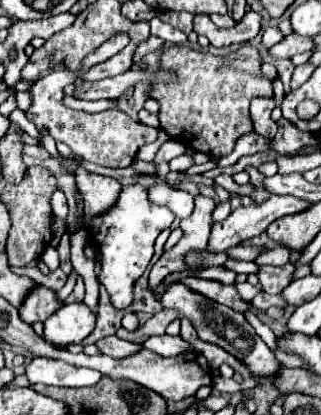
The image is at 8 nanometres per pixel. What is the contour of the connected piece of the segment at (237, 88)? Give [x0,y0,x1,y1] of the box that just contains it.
[149,44,273,158]

